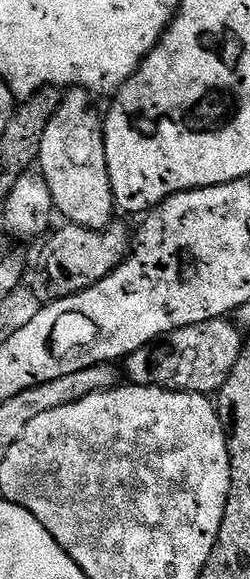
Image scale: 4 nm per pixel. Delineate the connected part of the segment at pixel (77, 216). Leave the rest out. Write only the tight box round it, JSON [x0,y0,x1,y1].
[38,87,117,229]

